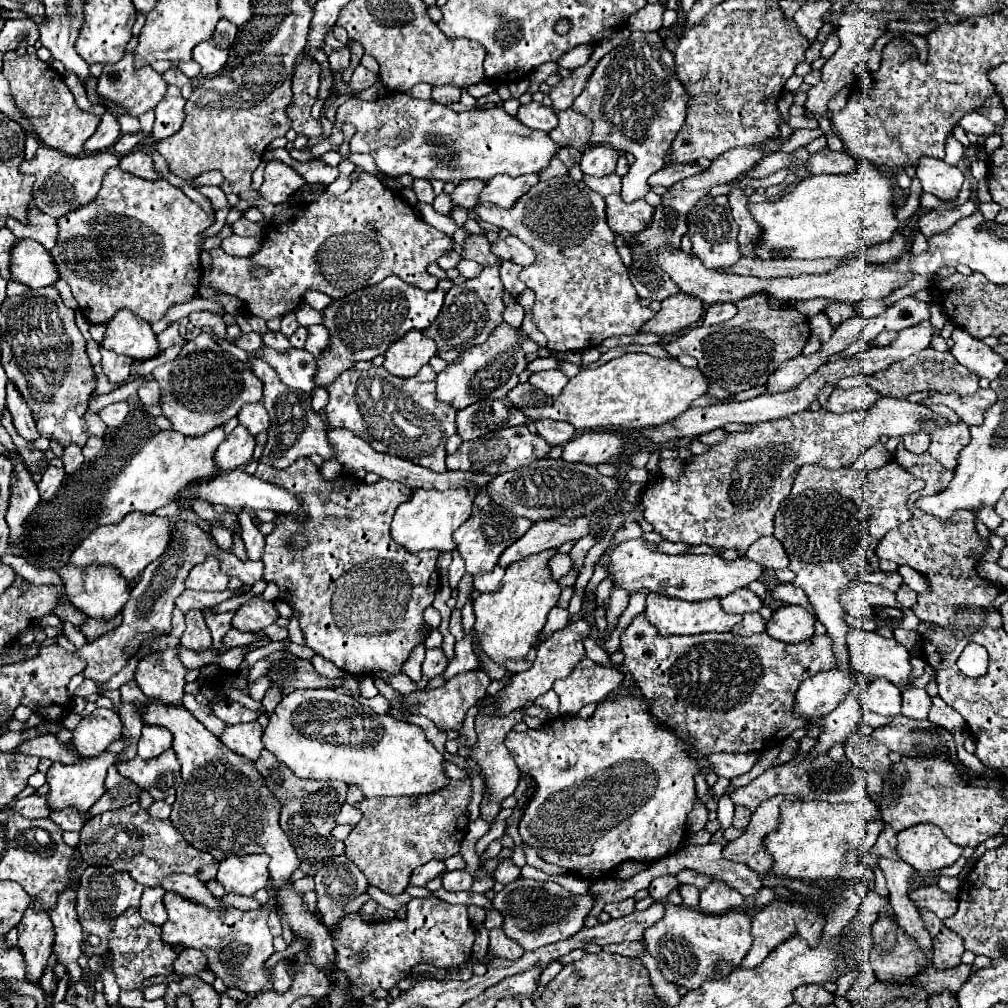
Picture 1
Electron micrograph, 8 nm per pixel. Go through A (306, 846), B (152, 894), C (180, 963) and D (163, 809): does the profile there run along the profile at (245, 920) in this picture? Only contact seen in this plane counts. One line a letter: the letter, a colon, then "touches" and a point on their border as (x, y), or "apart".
A: apart
B: touches (165, 908)
C: touches (202, 952)
D: apart

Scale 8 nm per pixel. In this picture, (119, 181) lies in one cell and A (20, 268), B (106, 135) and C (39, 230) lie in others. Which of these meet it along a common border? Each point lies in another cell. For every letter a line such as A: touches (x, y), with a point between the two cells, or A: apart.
A: touches (56, 264)
B: apart
C: touches (57, 234)

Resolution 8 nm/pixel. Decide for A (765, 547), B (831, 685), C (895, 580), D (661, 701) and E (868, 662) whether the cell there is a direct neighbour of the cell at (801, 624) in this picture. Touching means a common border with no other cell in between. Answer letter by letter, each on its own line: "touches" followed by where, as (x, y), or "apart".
A: apart
B: apart
C: apart
D: touches (784, 641)
E: apart

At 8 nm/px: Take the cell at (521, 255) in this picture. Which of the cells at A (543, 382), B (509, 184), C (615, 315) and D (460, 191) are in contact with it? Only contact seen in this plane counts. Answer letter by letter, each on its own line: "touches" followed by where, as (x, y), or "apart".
A: apart
B: apart
C: touches (528, 246)
D: apart

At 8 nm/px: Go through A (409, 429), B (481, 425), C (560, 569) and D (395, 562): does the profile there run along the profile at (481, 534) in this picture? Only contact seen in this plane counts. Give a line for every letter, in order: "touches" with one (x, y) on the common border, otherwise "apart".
A: apart
B: apart
C: apart
D: apart

